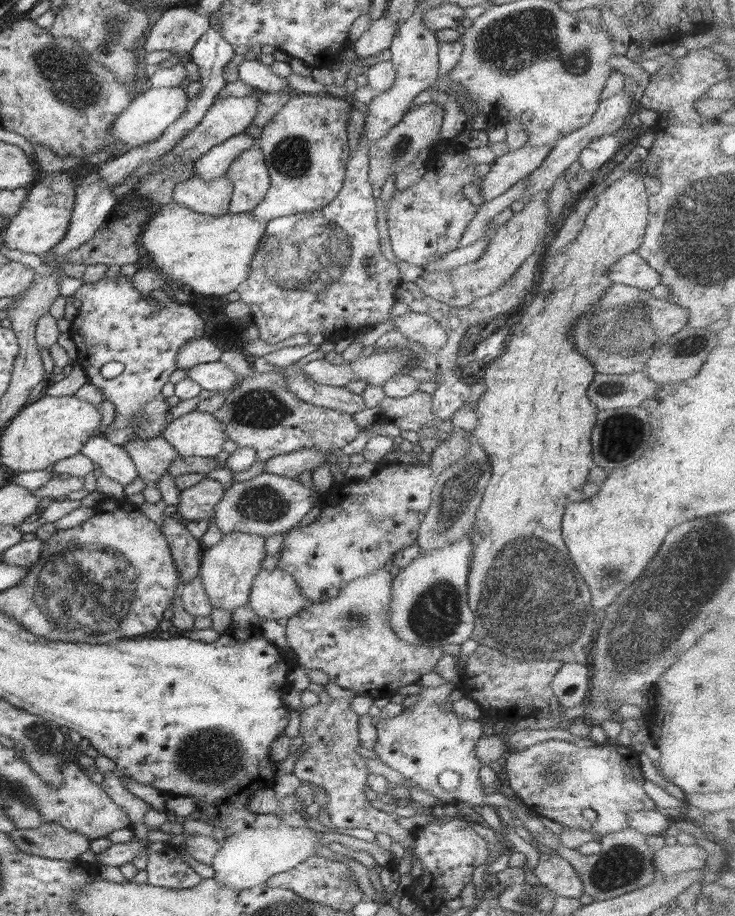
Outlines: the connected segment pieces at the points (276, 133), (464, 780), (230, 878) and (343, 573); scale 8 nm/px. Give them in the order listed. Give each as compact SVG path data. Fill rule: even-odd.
M302 94L290 97L288 102L262 128L258 146L264 154L270 186L262 202L251 210L254 220L268 222L275 218L298 213L320 210L338 196L343 185L346 163L350 160L351 150L348 145L347 122L350 111L354 109L350 98L324 94Z
M446 682L440 687L428 687L426 691L420 692L418 703L406 708L406 710L402 711L398 716L394 716L390 719L382 719L376 725L377 741L373 746L374 752L380 757L382 763L385 763L386 766L399 772L406 780L411 782L411 784L416 784L416 786L426 790L428 794L436 796L443 805L457 805L462 802L467 802L471 806L478 806L479 808L484 805L490 805L492 807L504 806L504 808L512 808L514 806L516 809L526 811L527 814L532 814L530 808L518 799L507 797L501 792L484 793L484 784L482 785L482 781L480 781L478 777L479 771L484 765L476 758L475 746L478 739L488 732L488 728L485 727L480 719L464 719L454 712L441 711L440 707L437 706L440 702L450 702L448 697L456 686L458 686L458 683ZM446 770L460 775L460 784L454 791L446 791L446 789L438 783L438 776L446 772Z
M300 813L299 815L289 816L288 819L282 821L279 828L252 828L244 830L240 833L233 834L228 838L223 838L221 849L216 853L212 861L214 868L214 878L220 886L227 886L234 890L242 890L244 888L252 888L254 886L264 886L267 880L277 873L286 872L291 868L297 867L304 862L308 856L316 853L316 848L323 846L317 835L319 826L313 826L306 823L307 818Z
M460 427L452 428L448 439L441 441L433 450L428 464L379 465L370 479L335 483L327 493L321 495L318 518L308 526L297 526L288 531L279 551L277 568L294 577L300 592L310 603L318 603L336 598L342 588L353 580L368 576L384 567L386 562L393 560L396 553L417 542L417 532L432 505L432 490L439 475L469 451L469 433L472 432Z

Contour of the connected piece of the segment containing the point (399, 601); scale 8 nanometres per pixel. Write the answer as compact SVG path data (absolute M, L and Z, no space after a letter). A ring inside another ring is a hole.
M470 534L456 540L456 543L436 549L426 555L420 554L406 568L400 569L398 575L392 579L390 599L390 625L398 639L416 646L440 646L444 644L462 644L472 638L476 626L476 618L467 601L466 576L470 570L472 560L472 543Z

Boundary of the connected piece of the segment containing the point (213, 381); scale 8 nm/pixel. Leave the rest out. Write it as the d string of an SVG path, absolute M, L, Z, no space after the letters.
M221 361L202 363L188 369L188 377L204 390L228 392L240 382L238 374L228 369Z

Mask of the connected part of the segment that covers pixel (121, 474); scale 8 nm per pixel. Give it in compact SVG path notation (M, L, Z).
M102 434L89 438L83 444L81 452L102 470L102 474L123 486L130 484L138 477L137 468L127 450L123 446L110 442Z

